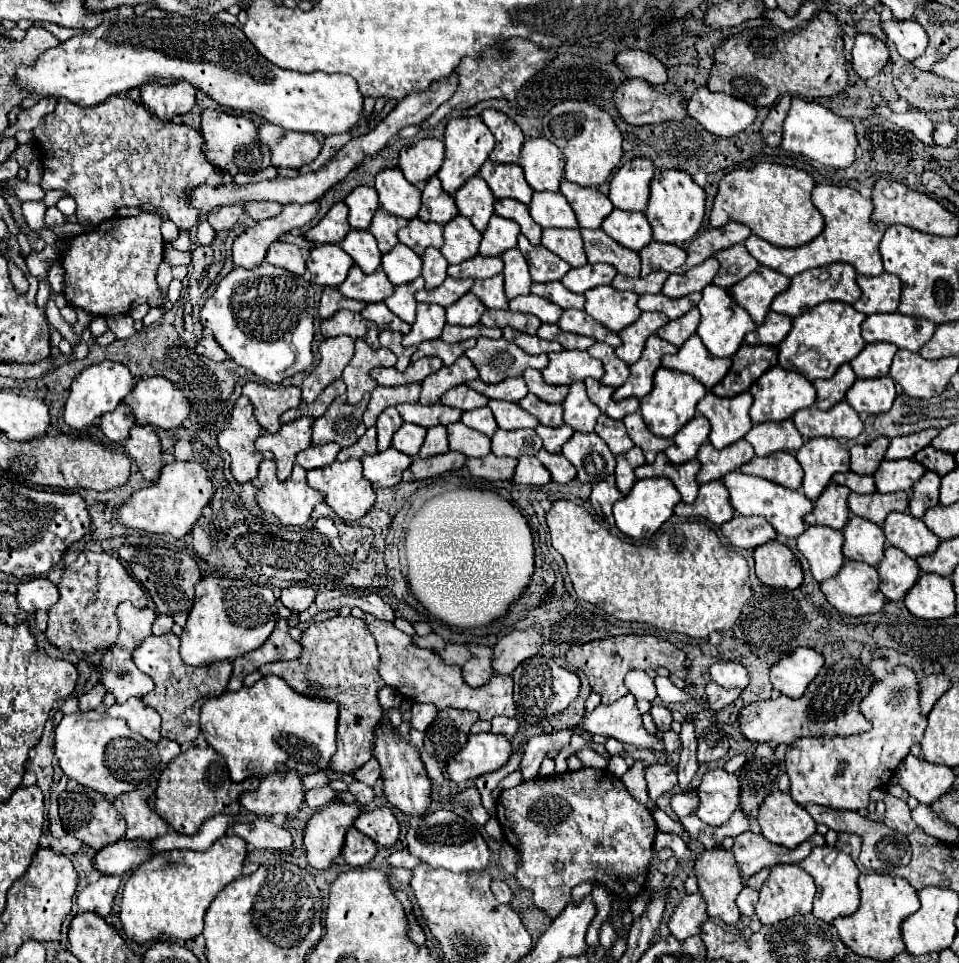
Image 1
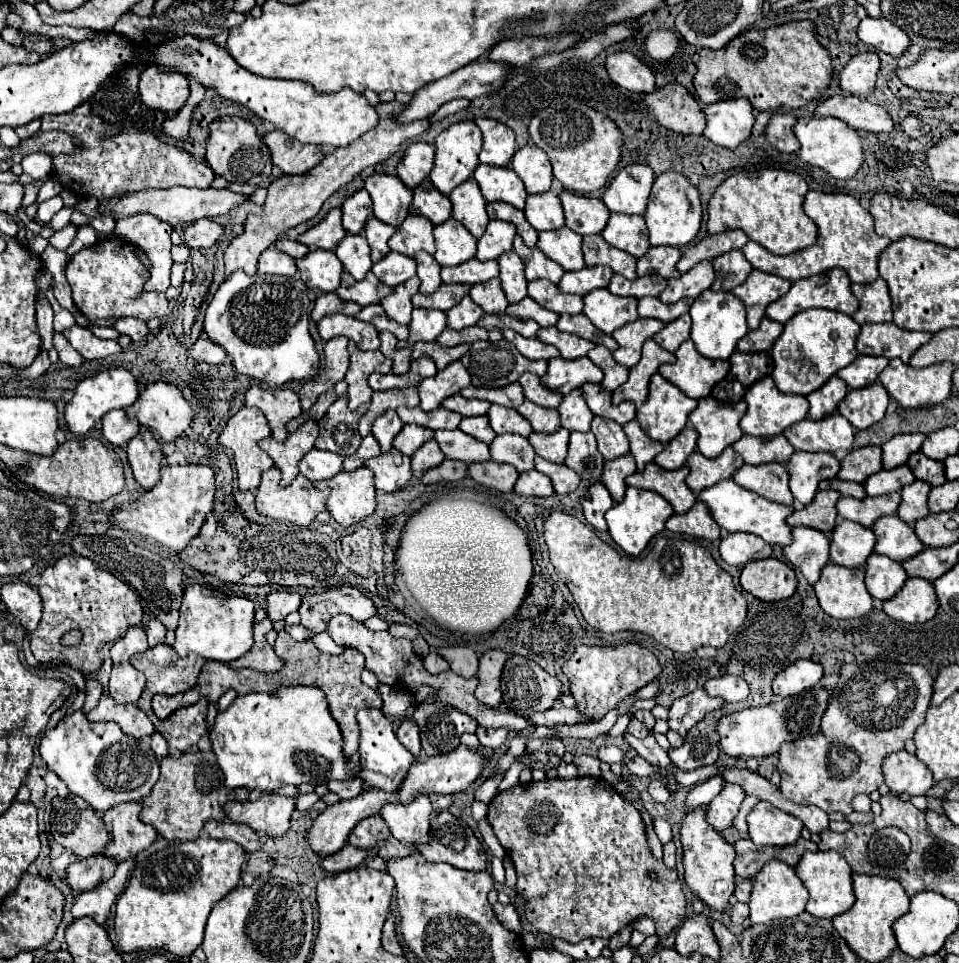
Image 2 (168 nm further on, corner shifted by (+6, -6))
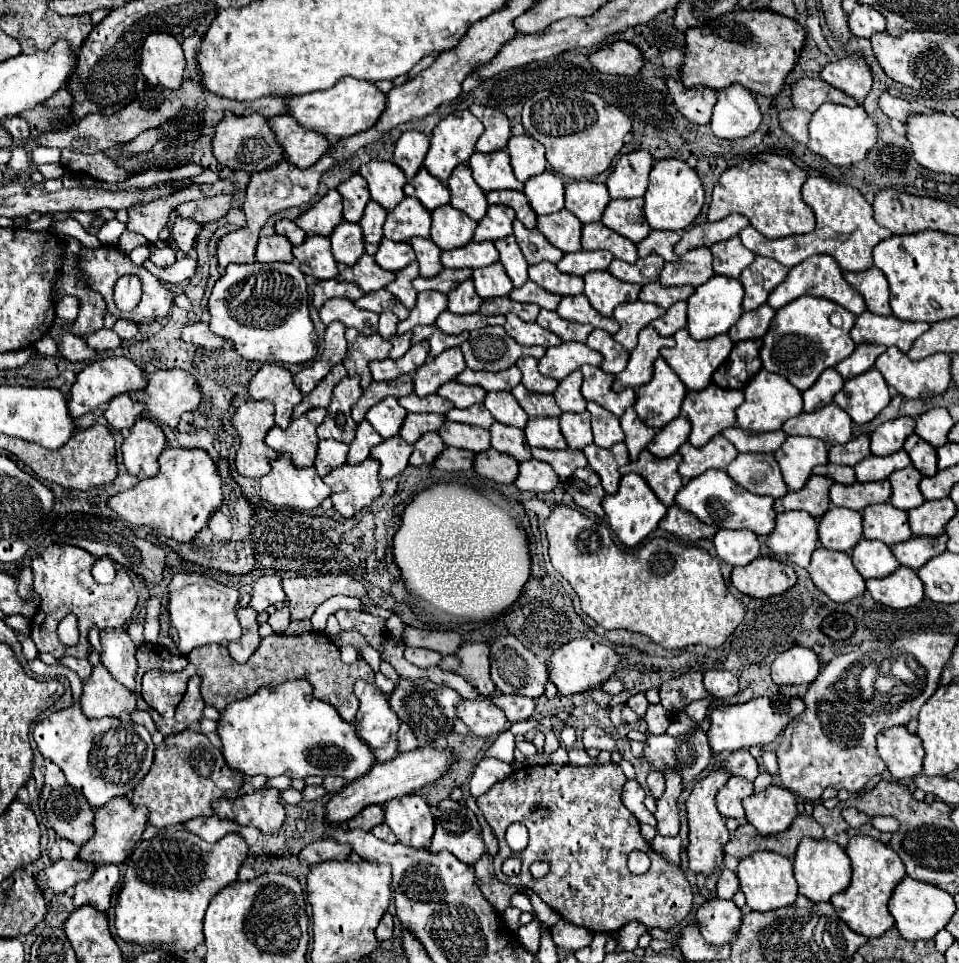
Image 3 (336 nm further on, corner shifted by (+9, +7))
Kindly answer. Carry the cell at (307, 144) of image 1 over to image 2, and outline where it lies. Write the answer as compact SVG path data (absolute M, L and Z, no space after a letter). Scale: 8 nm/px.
M272 131L262 137L270 149L272 163L286 175L302 175L324 159L320 145L302 145L282 131Z

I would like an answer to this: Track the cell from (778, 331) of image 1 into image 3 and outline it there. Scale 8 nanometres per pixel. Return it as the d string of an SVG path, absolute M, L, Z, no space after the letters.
M763 304L757 310L751 310L751 312L743 312L739 322L735 322L735 326L731 326L729 338L733 342L763 338L773 316L775 316L775 310L769 304Z

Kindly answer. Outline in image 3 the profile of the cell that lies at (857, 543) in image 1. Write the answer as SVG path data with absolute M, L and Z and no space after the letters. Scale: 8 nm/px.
M833 506L819 520L819 540L829 550L851 552L861 538L863 538L861 512Z

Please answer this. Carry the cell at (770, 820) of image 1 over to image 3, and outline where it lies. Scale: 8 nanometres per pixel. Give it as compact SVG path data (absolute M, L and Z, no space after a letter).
M773 784L767 790L745 798L743 808L749 824L753 824L763 836L785 832L797 816L795 796L787 788Z

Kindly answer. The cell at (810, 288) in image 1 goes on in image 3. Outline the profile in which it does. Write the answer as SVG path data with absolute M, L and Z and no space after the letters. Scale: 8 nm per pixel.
M811 256L811 258L807 258L803 264L793 266L793 268L789 270L787 278L769 294L769 300L767 300L767 302L769 302L771 308L779 310L781 306L785 306L785 304L789 304L789 302L793 302L793 300L797 300L799 296L805 296L805 294L807 294L807 296L827 298L827 300L831 300L831 302L843 306L845 310L853 312L855 316L859 316L859 314L863 314L863 312L867 310L863 296L861 296L855 288L851 288L851 286L845 282L843 270L839 268L839 264L835 262L835 258L831 258L831 256Z

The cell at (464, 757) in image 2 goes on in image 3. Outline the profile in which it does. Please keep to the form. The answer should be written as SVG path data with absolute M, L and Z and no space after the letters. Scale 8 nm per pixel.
M427 744L423 748L417 748L413 752L399 754L391 762L385 762L385 764L377 762L363 778L347 784L341 792L337 792L327 802L327 822L341 824L341 822L357 816L365 806L371 806L371 804L383 806L385 802L389 802L393 798L407 796L407 794L419 790L421 786L441 778L449 770L451 762L453 762L453 756L451 756L451 752L447 748L435 748L431 744Z

